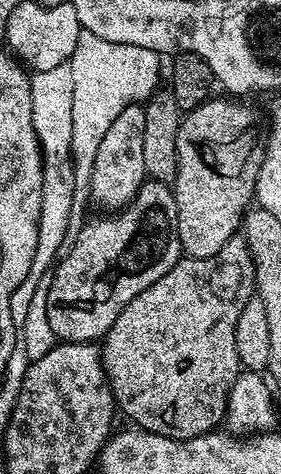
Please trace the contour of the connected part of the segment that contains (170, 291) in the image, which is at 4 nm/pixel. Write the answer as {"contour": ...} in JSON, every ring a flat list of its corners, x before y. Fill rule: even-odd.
{"contour":[[239,234,229,238,229,242,225,242,225,246,221,246,221,250,209,258,180,258,169,270,169,274,165,274,165,278,153,282,153,286,149,286,149,290,141,290,141,294,137,294,137,298,133,298,133,302,129,302,129,306,125,306,125,310,121,310,121,314,117,314,113,326,109,326,106,336,101,340,103,369,107,375,111,393,115,396,118,411,122,415,124,412,131,419,128,421,134,427,144,428,153,434,161,434,165,438,174,440,188,440,203,436,207,432,216,431,224,423,227,414,227,399,231,388,235,385,235,380,241,375,241,365,237,358,237,338,235,337,237,318,241,318,241,310,245,310,245,302,253,299,254,292,255,263,246,240]]}

